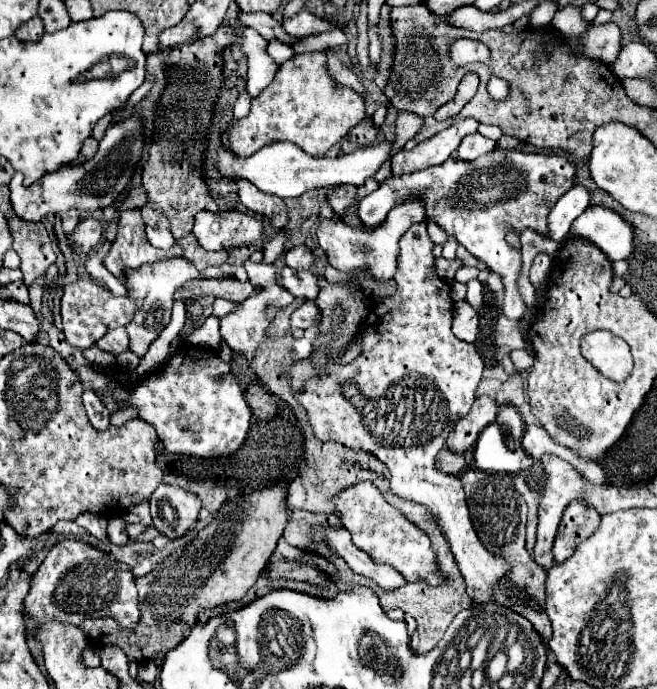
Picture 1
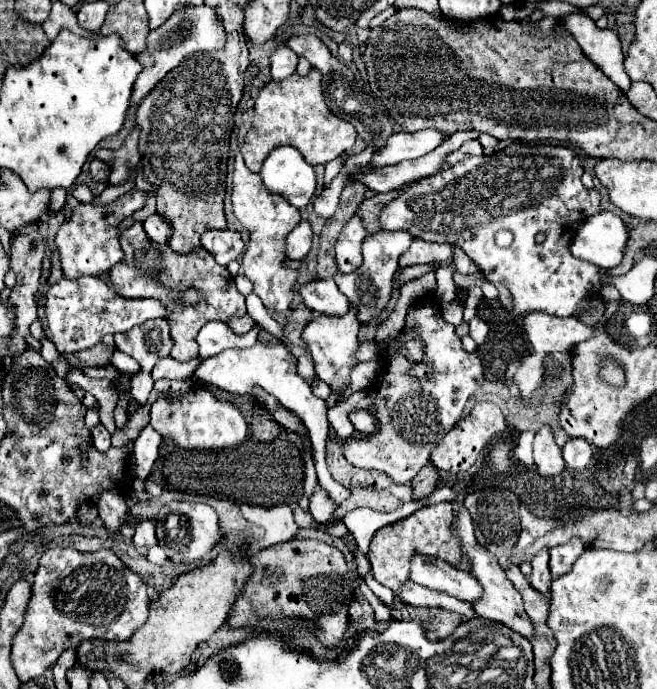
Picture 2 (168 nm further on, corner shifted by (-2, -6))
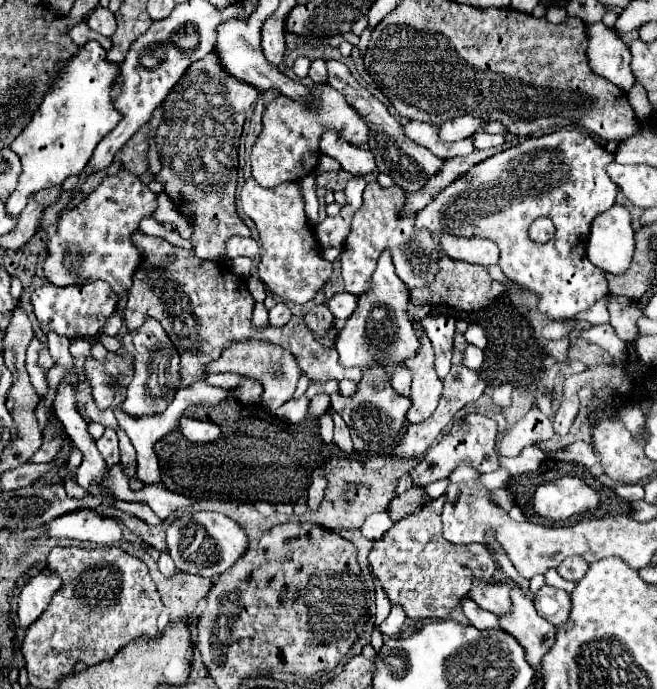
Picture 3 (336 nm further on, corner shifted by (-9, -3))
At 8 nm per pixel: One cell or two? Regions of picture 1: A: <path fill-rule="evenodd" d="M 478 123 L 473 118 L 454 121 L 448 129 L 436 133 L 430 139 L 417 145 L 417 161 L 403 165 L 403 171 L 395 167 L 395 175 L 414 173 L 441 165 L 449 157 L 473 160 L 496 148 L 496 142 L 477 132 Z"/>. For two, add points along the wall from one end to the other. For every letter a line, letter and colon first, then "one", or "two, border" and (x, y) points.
A: two, border (476, 132), (469, 133), (460, 142), (455, 149), (455, 155)

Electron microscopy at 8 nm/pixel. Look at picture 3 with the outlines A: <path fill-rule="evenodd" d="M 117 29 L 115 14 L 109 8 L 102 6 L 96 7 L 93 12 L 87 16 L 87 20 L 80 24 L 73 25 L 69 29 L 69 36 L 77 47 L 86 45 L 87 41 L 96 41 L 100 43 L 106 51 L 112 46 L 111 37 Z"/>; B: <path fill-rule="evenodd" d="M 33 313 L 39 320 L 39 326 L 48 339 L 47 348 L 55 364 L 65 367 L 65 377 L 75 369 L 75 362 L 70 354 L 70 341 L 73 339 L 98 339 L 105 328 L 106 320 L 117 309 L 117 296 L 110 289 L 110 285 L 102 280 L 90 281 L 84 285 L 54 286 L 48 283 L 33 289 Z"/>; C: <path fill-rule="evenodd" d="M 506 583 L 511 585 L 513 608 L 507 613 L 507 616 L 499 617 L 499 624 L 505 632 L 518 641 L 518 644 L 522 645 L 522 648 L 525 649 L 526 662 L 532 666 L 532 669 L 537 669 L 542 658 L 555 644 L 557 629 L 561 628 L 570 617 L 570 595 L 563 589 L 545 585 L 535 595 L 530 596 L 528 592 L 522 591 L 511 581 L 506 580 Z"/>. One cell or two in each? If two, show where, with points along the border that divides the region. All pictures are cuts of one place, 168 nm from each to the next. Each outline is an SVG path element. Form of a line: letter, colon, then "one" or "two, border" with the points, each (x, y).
A: two, border (84, 21), (95, 31), (110, 38)
B: two, border (40, 322), (43, 322), (51, 330), (70, 340)
C: two, border (532, 596), (535, 610), (557, 628)

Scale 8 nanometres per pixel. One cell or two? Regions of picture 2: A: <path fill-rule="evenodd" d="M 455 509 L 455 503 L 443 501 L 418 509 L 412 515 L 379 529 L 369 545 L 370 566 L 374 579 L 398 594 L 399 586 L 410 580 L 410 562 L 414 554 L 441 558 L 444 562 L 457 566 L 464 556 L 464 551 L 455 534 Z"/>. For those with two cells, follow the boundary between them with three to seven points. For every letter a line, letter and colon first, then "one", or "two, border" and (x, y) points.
A: one

